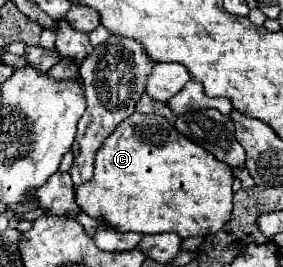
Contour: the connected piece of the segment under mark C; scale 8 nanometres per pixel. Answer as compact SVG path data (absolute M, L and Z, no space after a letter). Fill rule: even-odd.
M133 113L117 125L117 129L103 141L101 147L101 175L97 177L97 157L93 179L81 183L75 189L75 203L79 209L97 209L101 205L101 221L115 231L135 233L177 233L179 237L197 237L219 231L231 215L231 191L233 173L231 167L215 159L203 147L191 143L181 135L173 121L161 115Z

